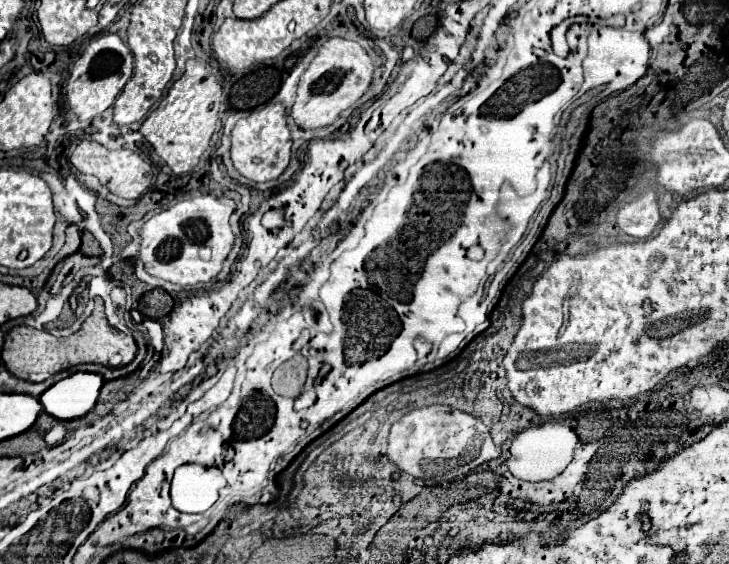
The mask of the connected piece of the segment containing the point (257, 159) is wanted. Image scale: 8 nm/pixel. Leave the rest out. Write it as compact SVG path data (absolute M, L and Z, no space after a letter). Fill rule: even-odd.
M268 102L257 106L248 118L236 122L232 130L232 162L234 168L248 180L268 182L276 180L290 162L292 138L286 124L286 110L282 104Z

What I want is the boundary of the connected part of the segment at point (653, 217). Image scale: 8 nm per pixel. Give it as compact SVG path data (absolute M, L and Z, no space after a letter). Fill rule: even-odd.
M646 190L636 202L630 202L622 210L618 210L618 226L628 236L634 236L638 240L648 238L656 230L658 222L658 202L652 190Z

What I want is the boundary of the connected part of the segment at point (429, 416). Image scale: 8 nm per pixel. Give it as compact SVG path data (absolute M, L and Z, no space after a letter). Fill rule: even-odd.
M424 406L414 408L404 414L390 428L390 444L388 458L408 474L416 478L436 478L438 474L446 474L446 482L454 482L464 478L468 472L478 468L480 464L498 458L500 450L494 446L488 426L478 418L460 412L450 406Z

